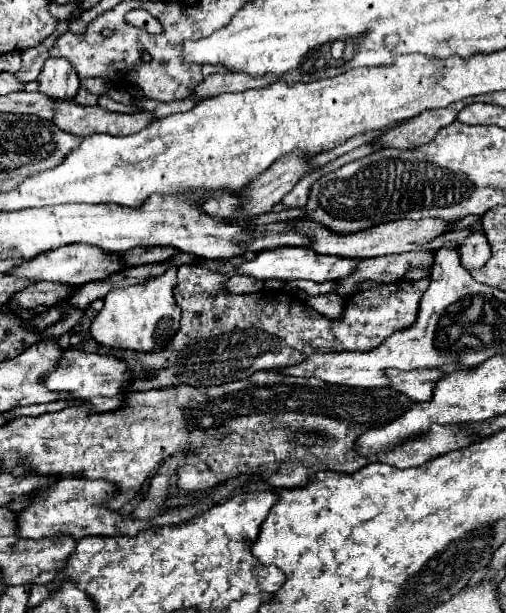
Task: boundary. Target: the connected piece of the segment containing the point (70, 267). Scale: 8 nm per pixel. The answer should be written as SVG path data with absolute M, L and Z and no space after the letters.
M65 245L63 249L53 249L53 251L47 251L35 259L27 261L25 263L25 279L33 281L33 283L49 281L49 283L65 283L65 285L79 287L89 281L105 279L107 275L111 275L119 269L123 269L123 267L115 253L107 253L93 245Z

